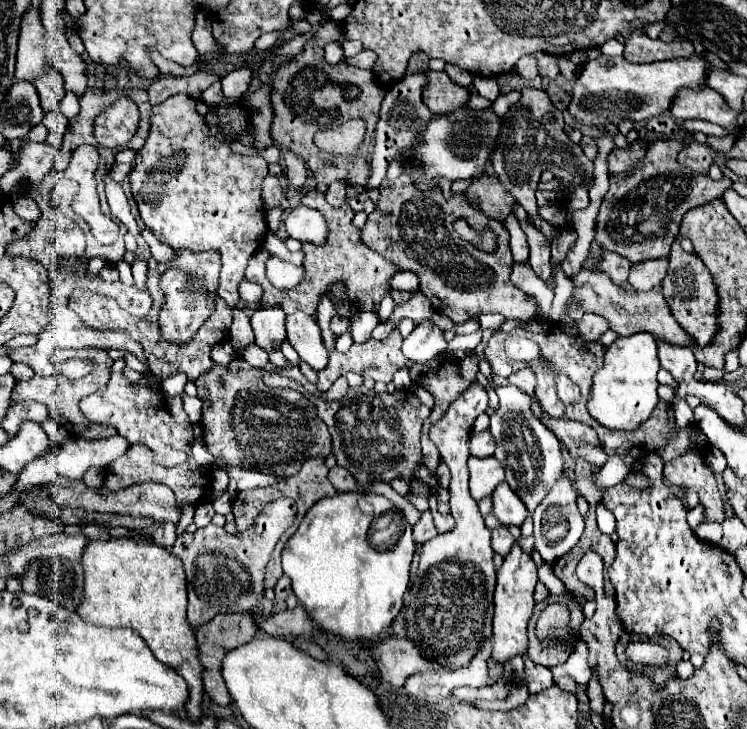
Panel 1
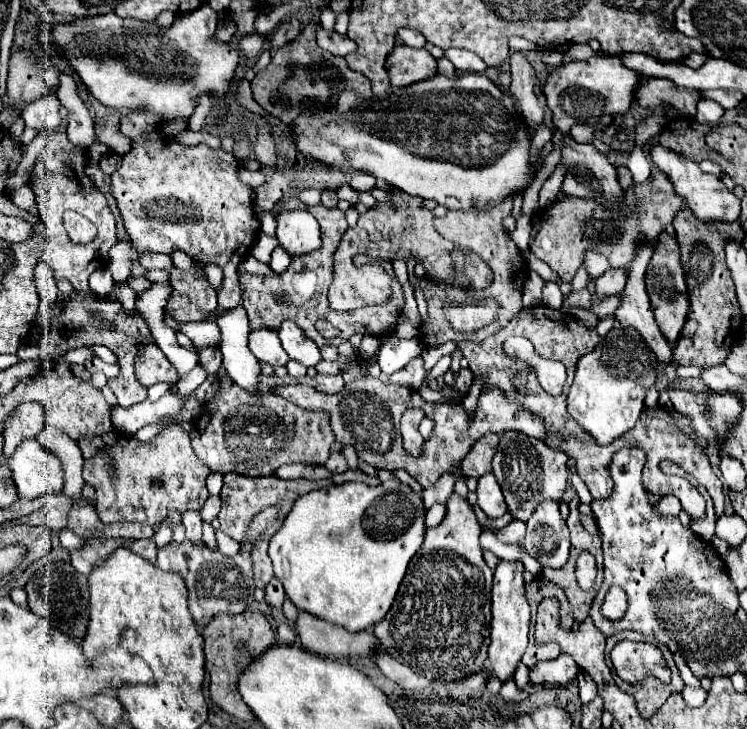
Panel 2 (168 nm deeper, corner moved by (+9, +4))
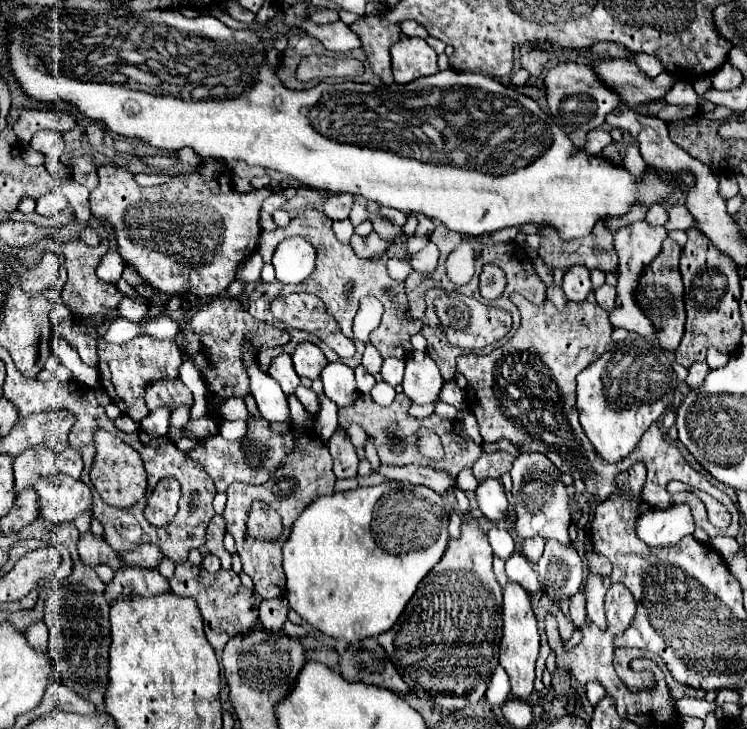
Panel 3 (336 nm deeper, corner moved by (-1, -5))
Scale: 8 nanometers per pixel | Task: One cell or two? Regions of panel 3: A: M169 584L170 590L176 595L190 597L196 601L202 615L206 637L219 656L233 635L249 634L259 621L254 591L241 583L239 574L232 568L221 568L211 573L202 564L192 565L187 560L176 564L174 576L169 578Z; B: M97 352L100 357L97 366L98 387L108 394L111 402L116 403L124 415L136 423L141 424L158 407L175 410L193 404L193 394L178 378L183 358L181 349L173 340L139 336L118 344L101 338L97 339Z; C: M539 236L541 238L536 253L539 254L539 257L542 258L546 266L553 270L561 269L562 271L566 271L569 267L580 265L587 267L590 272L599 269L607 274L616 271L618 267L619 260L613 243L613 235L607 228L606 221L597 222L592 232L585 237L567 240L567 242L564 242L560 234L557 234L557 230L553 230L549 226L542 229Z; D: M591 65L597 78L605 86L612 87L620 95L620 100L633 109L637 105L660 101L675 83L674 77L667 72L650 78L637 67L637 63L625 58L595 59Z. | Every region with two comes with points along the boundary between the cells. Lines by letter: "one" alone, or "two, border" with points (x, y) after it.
A: one
B: two, border (177, 378), (159, 379), (150, 382), (146, 386), (143, 399), (151, 411)
C: one
D: one

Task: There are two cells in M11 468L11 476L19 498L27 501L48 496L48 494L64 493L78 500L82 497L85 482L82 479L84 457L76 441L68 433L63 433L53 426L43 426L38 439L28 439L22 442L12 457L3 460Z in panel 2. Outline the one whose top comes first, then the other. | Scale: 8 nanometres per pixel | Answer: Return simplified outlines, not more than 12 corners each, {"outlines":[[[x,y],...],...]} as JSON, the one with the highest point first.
{"outlines":[[[43,426],[38,442],[63,466],[63,493],[78,500],[84,457],[68,433]],[[38,439],[3,462],[19,498],[63,493],[63,466]]]}

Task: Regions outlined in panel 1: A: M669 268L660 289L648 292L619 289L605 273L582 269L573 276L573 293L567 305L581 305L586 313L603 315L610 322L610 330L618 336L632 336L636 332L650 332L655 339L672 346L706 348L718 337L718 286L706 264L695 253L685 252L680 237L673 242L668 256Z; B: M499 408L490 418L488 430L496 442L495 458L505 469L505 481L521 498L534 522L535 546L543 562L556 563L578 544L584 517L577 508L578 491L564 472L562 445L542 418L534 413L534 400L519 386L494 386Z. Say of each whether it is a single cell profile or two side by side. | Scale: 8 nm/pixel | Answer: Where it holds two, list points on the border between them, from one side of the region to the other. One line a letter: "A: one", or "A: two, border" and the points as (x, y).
A: two, border (661, 288), (661, 293), (672, 316), (692, 338), (696, 346)
B: two, border (563, 470), (546, 492), (530, 513)

